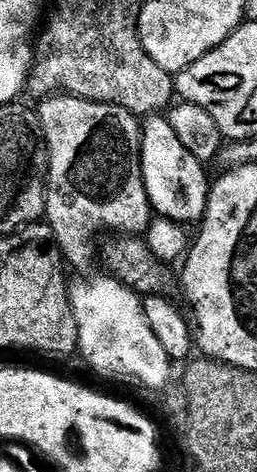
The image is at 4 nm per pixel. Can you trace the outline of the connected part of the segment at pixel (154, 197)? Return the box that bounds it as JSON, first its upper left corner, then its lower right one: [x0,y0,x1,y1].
[141,116,212,224]

